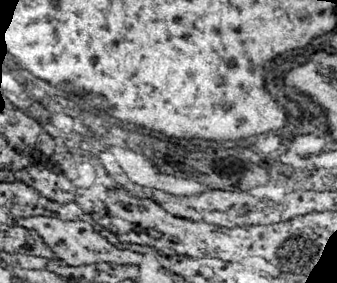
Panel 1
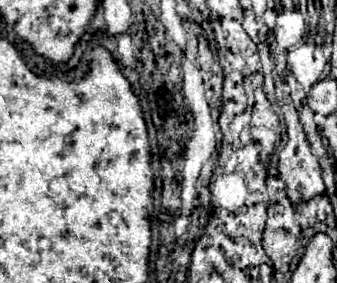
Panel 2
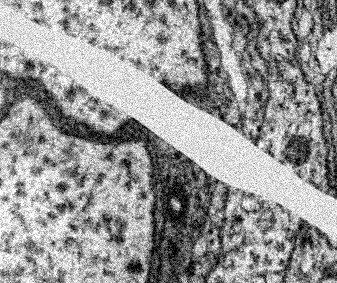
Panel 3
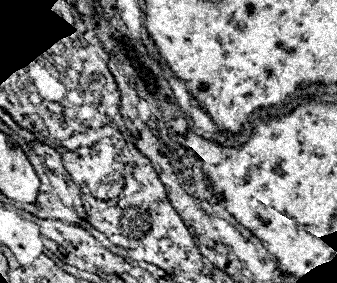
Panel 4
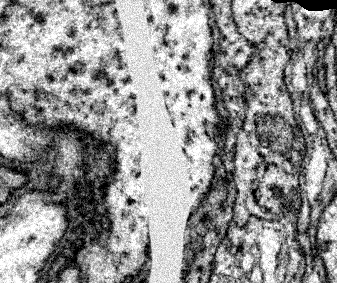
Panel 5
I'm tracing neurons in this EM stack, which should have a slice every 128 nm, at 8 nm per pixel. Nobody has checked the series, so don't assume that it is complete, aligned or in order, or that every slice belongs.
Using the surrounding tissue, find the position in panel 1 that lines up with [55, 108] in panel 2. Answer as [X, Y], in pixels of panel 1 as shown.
[229, 52]

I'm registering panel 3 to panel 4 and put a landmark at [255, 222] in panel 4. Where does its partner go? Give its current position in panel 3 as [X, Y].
[208, 69]

